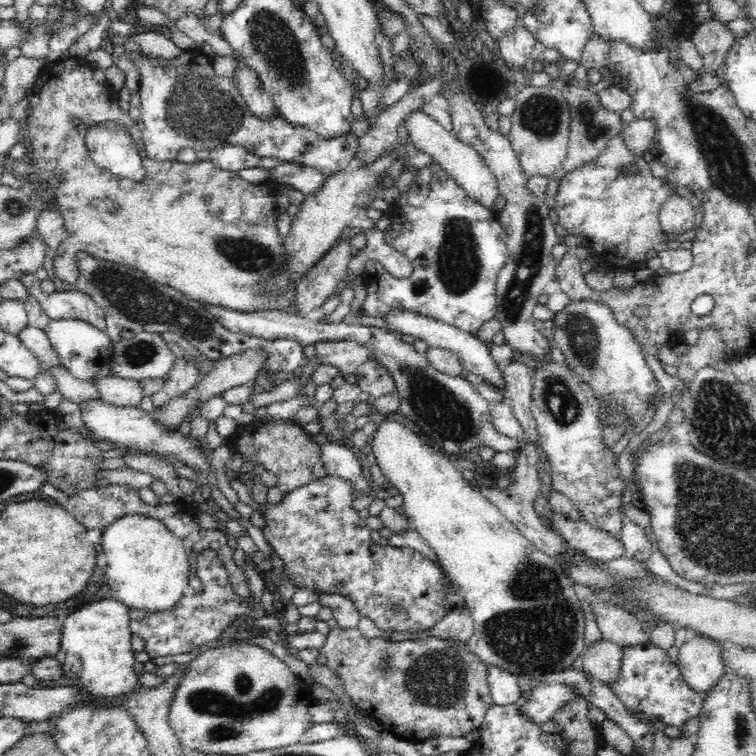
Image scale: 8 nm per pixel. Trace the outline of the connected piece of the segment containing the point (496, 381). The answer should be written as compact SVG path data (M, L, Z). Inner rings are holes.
M388 311L383 316L383 320L386 320L389 326L396 330L396 333L394 333L396 336L410 334L410 336L414 336L416 339L424 340L430 347L445 348L455 352L464 370L479 376L484 381L486 380L487 383L496 388L496 391L505 391L507 385L504 381L503 373L500 371L499 366L496 365L496 361L494 361L486 343L482 342L476 335L460 330L451 324L409 311Z

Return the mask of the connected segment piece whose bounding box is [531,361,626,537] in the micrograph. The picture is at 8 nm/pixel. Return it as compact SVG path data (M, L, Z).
M539 362L538 368L534 371L532 378L533 390L531 394L531 411L536 421L537 433L539 436L539 445L542 446L544 452L546 452L547 460L551 466L551 488L556 492L561 492L566 498L570 499L570 502L580 511L582 514L583 521L588 522L592 527L606 531L607 533L612 533L614 537L620 536L621 528L623 527L623 522L626 519L624 513L620 513L620 508L622 508L622 492L625 489L626 483L624 479L620 476L620 469L616 465L617 459L612 455L611 448L606 448L604 442L602 441L602 429L598 424L598 413L594 411L588 395L586 395L586 390L584 384L580 381L580 377L576 375L570 368L567 363L558 363L558 362Z

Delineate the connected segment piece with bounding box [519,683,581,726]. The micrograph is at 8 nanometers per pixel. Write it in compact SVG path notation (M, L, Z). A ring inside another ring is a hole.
M564 683L538 685L532 689L532 694L519 708L519 712L522 712L529 722L539 726L553 718L559 707L568 699L574 698L575 695L581 696L576 689Z

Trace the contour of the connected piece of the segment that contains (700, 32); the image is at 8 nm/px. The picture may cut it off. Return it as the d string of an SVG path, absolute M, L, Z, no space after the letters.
M714 18L698 24L690 39L703 58L702 71L708 73L715 73L724 63L730 46L737 42L737 36L726 27L726 23Z

